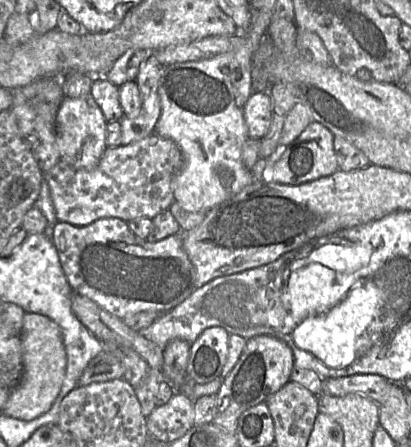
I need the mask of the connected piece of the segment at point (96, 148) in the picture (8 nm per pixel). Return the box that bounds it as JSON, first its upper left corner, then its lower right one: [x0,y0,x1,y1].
[56,94,108,169]

